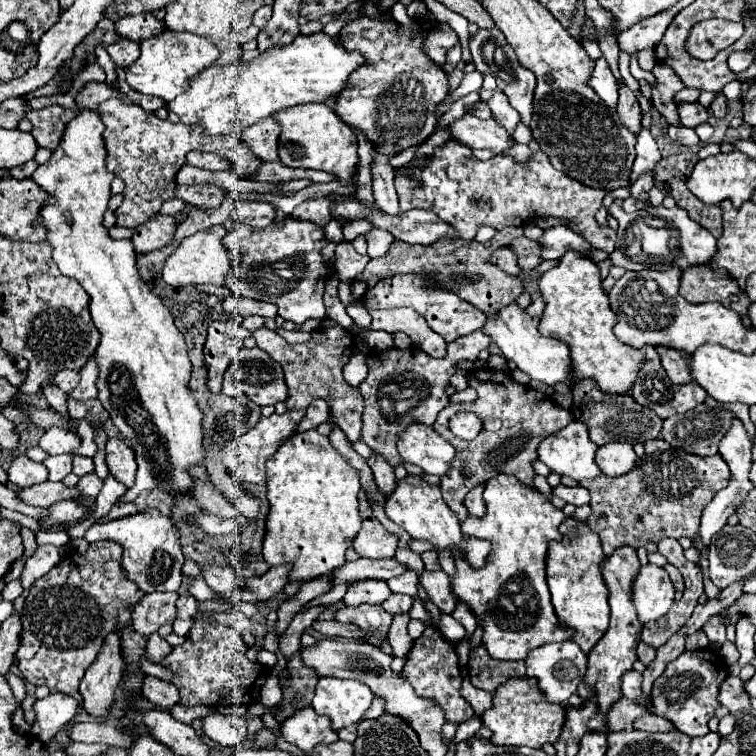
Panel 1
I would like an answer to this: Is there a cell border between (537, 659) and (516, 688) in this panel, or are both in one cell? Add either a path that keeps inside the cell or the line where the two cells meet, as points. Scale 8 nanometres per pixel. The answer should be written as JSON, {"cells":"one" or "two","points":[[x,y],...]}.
{"cells":"two","points":[[526,676],[528,678],[535,678],[538,681],[540,690],[551,703],[566,706]]}

